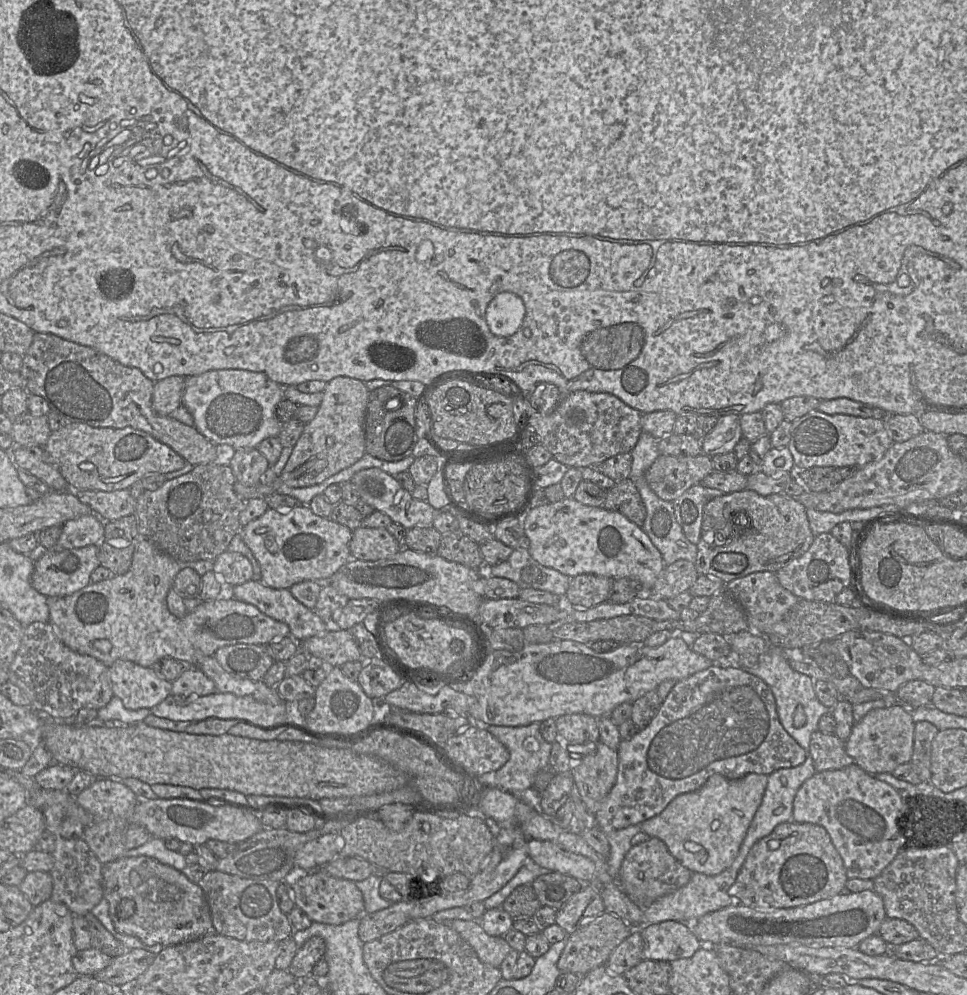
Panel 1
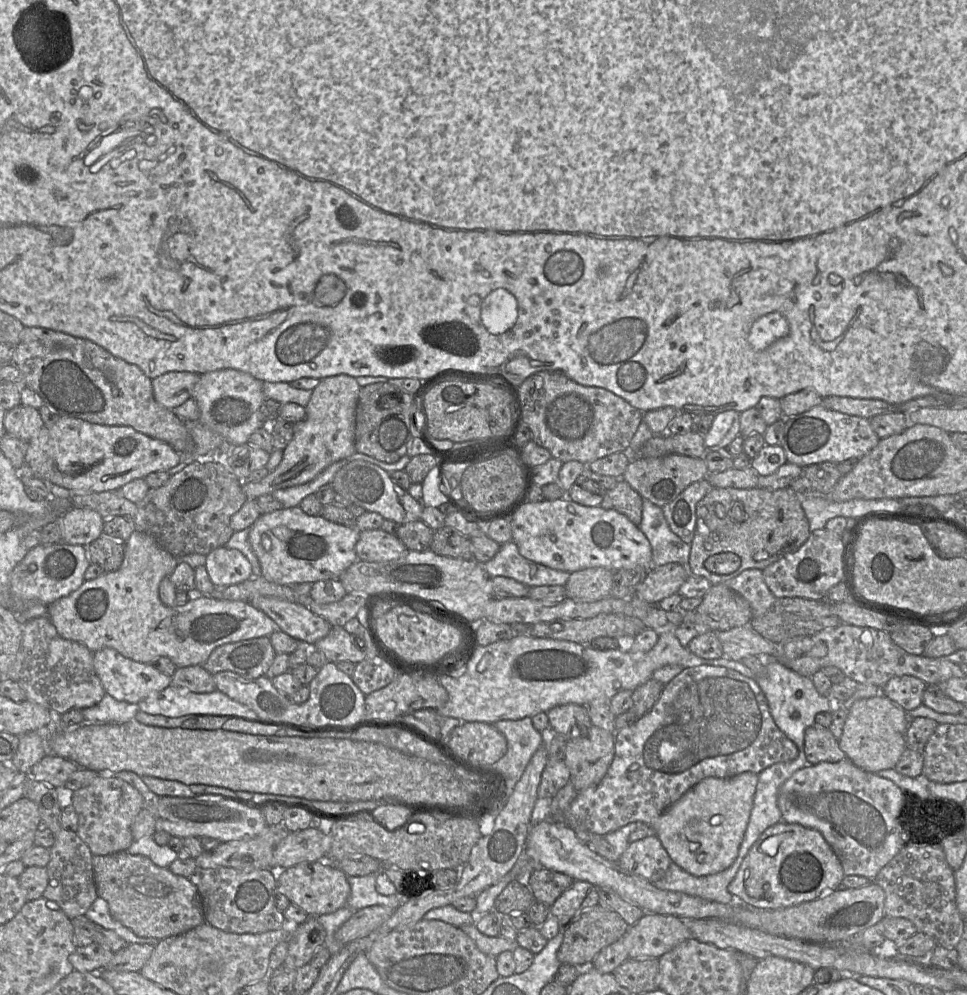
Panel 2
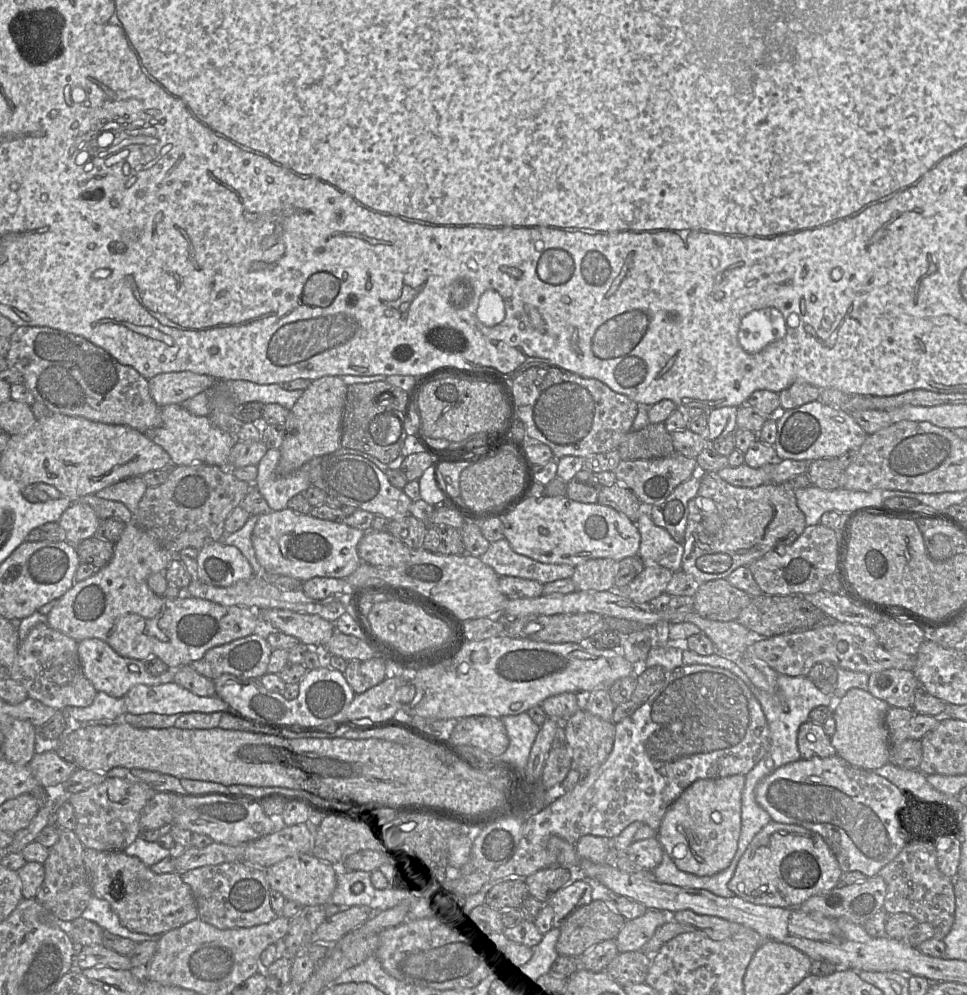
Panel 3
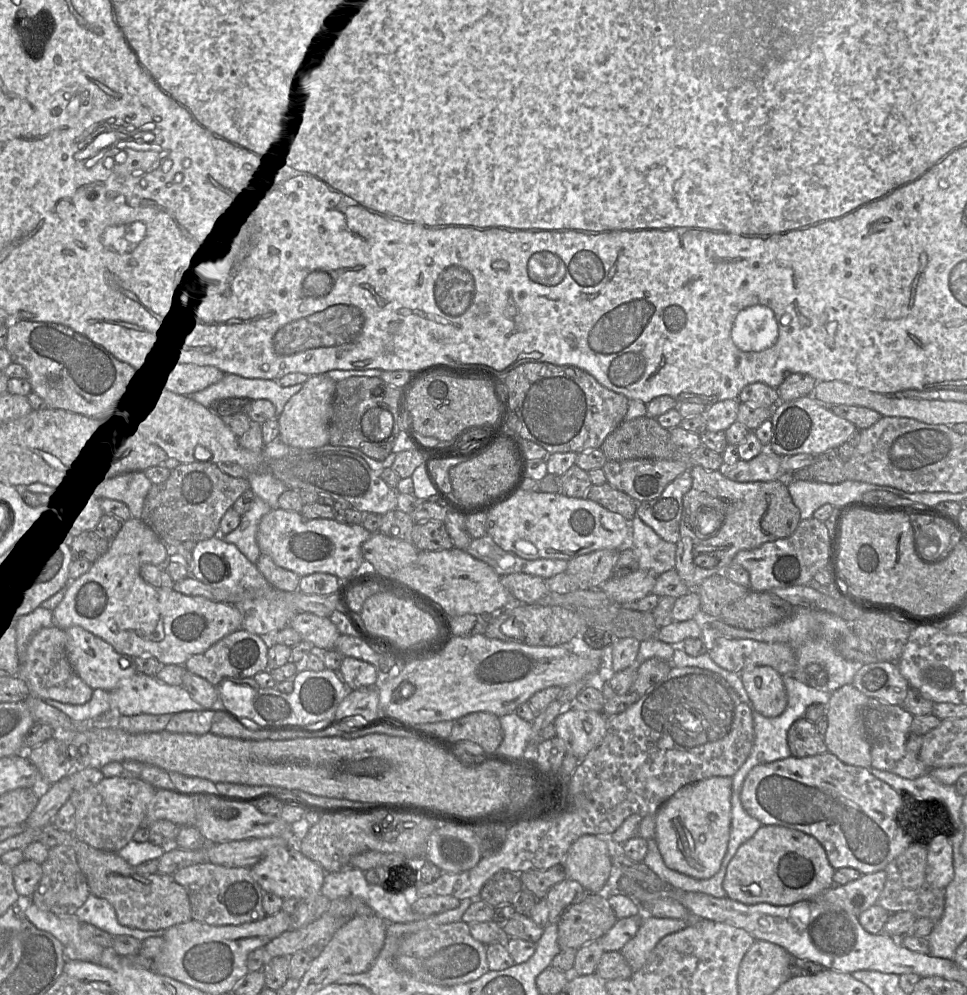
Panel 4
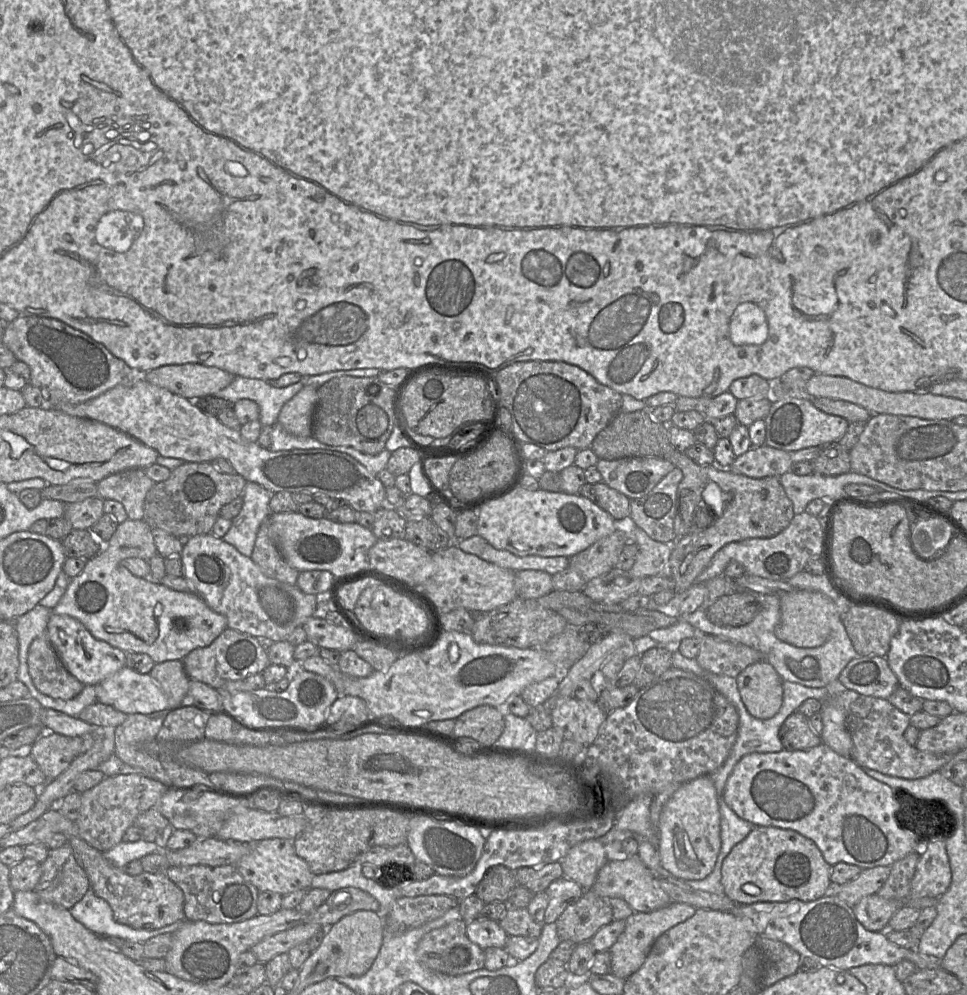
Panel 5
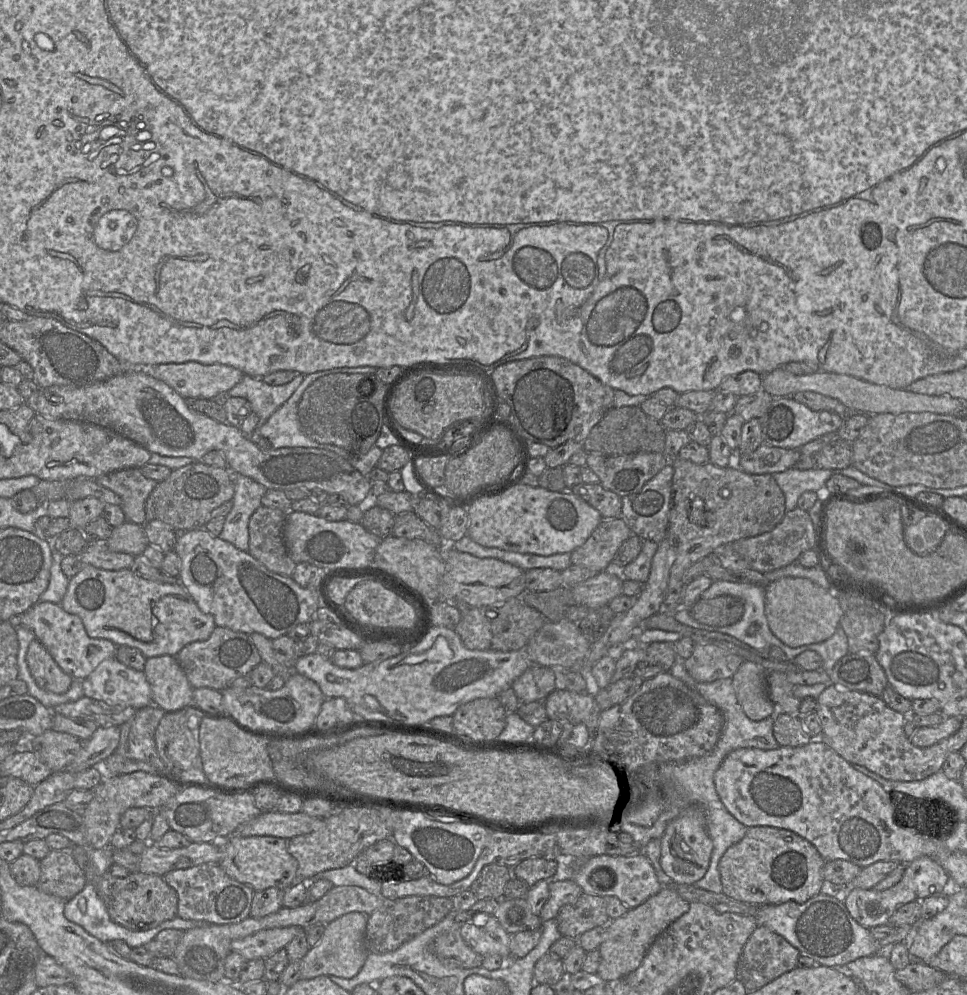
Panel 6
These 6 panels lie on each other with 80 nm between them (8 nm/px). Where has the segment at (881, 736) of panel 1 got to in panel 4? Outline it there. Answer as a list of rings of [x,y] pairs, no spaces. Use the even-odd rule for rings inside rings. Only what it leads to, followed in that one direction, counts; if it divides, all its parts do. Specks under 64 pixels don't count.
[[[852,684],[844,685],[831,693],[825,714],[828,727],[823,735],[829,752],[846,764],[864,768],[871,766],[871,745],[863,720],[863,709],[869,701],[870,698],[857,690]]]

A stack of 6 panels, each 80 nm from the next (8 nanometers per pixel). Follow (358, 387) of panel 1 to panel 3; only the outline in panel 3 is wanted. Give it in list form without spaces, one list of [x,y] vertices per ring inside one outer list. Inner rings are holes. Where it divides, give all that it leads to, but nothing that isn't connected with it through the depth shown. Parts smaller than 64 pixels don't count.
[[[323,376],[311,381],[289,410],[284,423],[286,432],[279,448],[277,474],[290,475],[313,458],[334,453],[341,448],[341,426],[347,387],[340,376]]]

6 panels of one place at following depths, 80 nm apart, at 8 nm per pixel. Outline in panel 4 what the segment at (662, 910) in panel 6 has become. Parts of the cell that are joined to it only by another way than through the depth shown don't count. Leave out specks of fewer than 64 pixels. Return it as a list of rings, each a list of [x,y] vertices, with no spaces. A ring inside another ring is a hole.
[[[644,915],[636,935],[619,952],[634,973],[643,967],[650,953],[662,938],[684,929],[689,924],[682,919]]]

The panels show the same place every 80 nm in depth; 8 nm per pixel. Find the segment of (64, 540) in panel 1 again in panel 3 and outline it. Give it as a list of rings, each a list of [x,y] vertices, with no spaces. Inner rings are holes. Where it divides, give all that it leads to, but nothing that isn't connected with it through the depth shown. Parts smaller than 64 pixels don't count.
[[[72,502],[60,517],[66,542],[77,545],[84,539],[96,536],[101,519],[84,503]]]

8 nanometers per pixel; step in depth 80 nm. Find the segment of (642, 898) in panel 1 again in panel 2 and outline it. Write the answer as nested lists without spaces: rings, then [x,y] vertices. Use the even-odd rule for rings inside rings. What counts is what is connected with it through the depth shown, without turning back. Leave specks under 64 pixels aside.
[[[655,834],[629,843],[618,860],[621,868],[652,883],[664,876],[671,862],[670,856]]]

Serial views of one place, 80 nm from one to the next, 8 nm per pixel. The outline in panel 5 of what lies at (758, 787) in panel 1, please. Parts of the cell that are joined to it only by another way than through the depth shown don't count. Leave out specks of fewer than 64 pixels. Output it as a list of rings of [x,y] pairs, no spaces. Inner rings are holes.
[[[710,776],[682,783],[664,804],[658,823],[661,865],[675,878],[701,880],[711,873],[721,847],[718,795]]]

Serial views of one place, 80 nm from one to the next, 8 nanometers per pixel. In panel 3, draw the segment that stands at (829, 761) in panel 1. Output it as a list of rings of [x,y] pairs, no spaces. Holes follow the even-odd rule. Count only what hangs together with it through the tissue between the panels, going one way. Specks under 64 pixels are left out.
[[[811,721],[800,725],[797,733],[797,747],[802,759],[836,755],[831,737],[826,734],[822,725]]]

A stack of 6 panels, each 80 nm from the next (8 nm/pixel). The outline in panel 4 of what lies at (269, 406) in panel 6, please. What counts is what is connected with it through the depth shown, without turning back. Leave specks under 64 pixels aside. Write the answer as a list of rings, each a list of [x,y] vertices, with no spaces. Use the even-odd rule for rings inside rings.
[[[225,374],[223,379],[206,389],[195,393],[192,400],[206,408],[214,402],[227,398],[249,400],[269,400],[274,406],[278,418],[287,401],[300,391],[303,384],[281,387],[275,380],[244,378],[234,374]]]

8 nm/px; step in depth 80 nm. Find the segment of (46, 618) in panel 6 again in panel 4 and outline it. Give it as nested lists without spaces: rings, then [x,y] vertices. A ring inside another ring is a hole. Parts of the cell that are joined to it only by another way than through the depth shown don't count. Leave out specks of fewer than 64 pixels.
[[[73,626],[65,629],[65,635],[66,652],[71,666],[93,690],[103,689],[111,692],[124,680],[137,673],[132,657],[118,653],[109,643],[89,631],[79,626]]]

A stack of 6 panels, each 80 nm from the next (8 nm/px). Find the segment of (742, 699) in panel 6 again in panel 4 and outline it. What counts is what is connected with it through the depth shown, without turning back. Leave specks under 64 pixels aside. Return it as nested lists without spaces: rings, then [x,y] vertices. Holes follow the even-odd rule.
[[[770,666],[746,667],[740,674],[752,708],[765,717],[780,715],[787,706],[783,676]]]

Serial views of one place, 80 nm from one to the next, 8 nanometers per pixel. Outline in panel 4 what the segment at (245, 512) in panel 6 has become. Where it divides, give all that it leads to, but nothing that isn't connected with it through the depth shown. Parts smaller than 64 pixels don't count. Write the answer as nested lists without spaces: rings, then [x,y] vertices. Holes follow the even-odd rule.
[[[255,495],[252,507],[241,516],[239,526],[231,533],[221,536],[226,543],[235,545],[238,550],[253,564],[256,564],[261,552],[257,544],[258,525],[271,507]]]

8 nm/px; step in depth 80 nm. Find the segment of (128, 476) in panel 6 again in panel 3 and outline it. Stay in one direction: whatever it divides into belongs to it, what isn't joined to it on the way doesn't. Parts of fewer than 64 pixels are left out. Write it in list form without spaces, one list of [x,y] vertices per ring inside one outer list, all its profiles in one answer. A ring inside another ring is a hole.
[[[135,476],[107,486],[95,495],[102,499],[122,502],[133,513],[135,520],[139,502],[147,488],[143,477]]]

